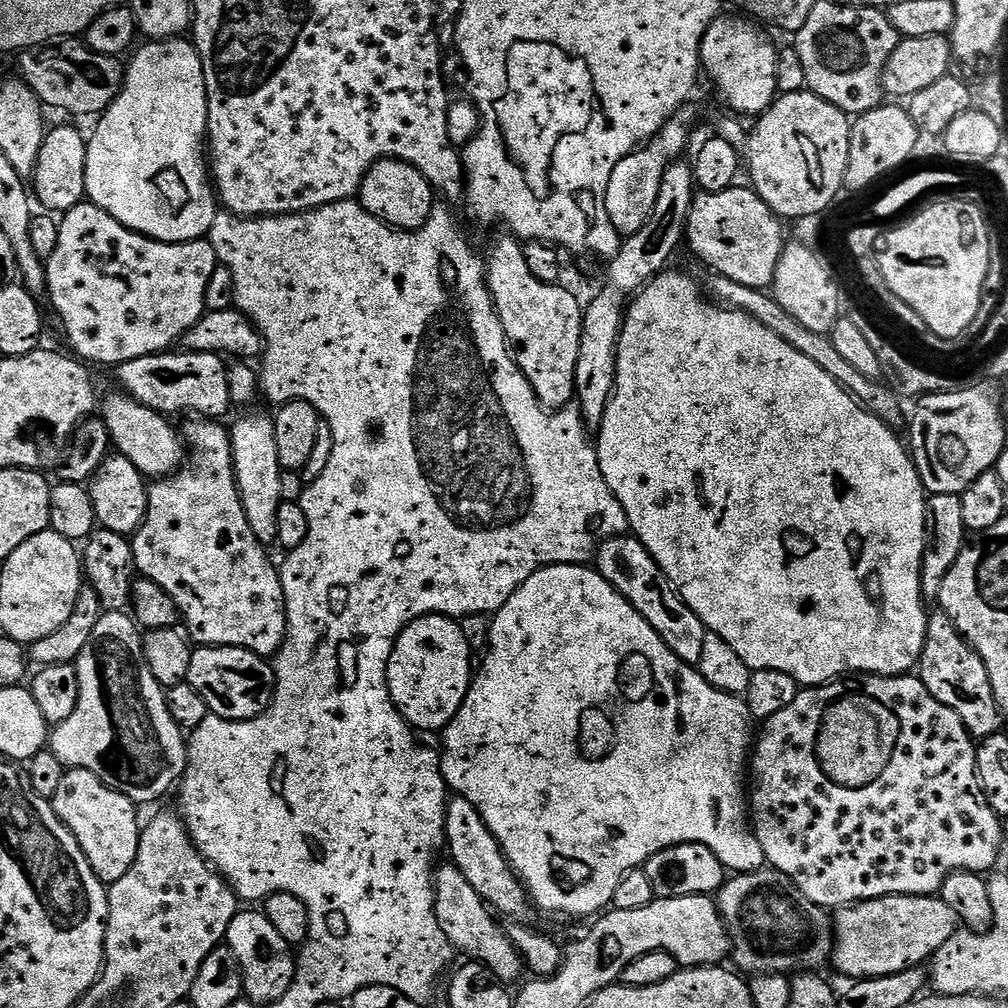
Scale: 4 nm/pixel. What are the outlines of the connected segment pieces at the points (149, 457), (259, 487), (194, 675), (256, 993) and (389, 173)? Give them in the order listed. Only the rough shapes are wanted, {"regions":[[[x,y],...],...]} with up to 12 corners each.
{"regions":[[[123,390],[98,412],[111,447],[146,478],[184,458],[169,417]],[[273,417],[231,425],[246,522],[276,544],[282,478]],[[193,647],[187,681],[209,713],[249,720],[276,669],[245,648]],[[237,911],[226,946],[244,996],[271,1006],[298,963],[263,911]],[[379,160],[358,202],[393,230],[430,218],[432,183],[401,160]]]}

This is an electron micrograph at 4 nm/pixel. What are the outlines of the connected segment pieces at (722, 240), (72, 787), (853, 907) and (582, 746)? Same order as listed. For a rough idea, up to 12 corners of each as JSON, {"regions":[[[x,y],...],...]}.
{"regions":[[[751,187],[700,192],[686,248],[767,289],[786,237]],[[90,770],[50,801],[105,886],[138,858],[137,805]],[[879,896],[834,916],[848,978],[931,961],[958,931],[934,896]],[[602,578],[491,617],[440,773],[528,899],[765,867],[754,717]]]}

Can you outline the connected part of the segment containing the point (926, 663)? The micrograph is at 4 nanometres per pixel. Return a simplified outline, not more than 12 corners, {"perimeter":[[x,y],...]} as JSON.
{"perimeter":[[929,615],[918,675],[972,737],[1001,731],[986,662]]}

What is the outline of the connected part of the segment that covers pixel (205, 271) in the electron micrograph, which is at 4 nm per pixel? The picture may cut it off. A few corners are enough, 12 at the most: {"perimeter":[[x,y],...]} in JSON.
{"perimeter":[[91,202],[59,217],[48,296],[81,361],[167,352],[204,317],[207,238]]}

